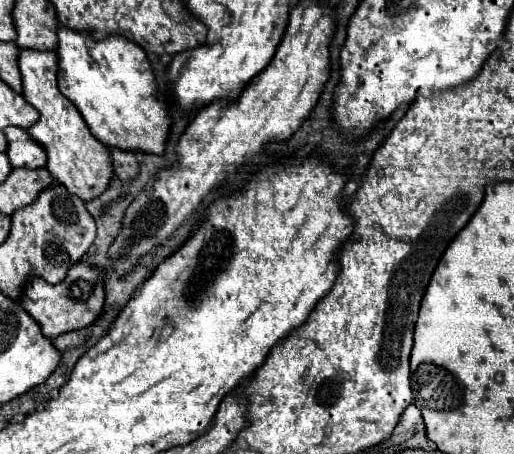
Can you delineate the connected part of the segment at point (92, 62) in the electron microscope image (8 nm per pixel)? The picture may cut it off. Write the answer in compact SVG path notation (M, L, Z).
M70 28L58 30L58 70L59 90L84 116L90 132L106 146L116 146L120 150L140 150L146 154L162 156L166 148L166 134L170 134L172 118L168 116L169 103L166 93L156 89L156 80L146 52L120 36L108 36L102 42L90 38L90 34L76 32Z

